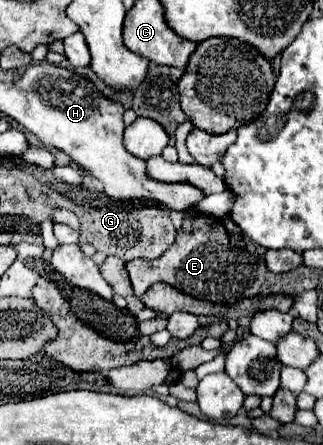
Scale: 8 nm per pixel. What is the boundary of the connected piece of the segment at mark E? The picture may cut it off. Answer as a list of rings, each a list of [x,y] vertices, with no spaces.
[[[172,211],[172,223],[178,235],[176,235],[176,243],[162,257],[152,261],[132,259],[126,263],[126,271],[130,275],[136,297],[142,297],[144,291],[148,291],[158,281],[168,283],[190,297],[204,299],[216,305],[232,305],[244,297],[258,297],[258,295],[266,297],[266,295],[290,293],[290,287],[294,287],[294,271],[272,275],[264,267],[262,253],[254,249],[246,249],[244,245],[232,243],[224,225],[214,217],[196,213],[192,233],[184,233],[182,221],[186,219],[186,215],[188,213],[184,211]]]

